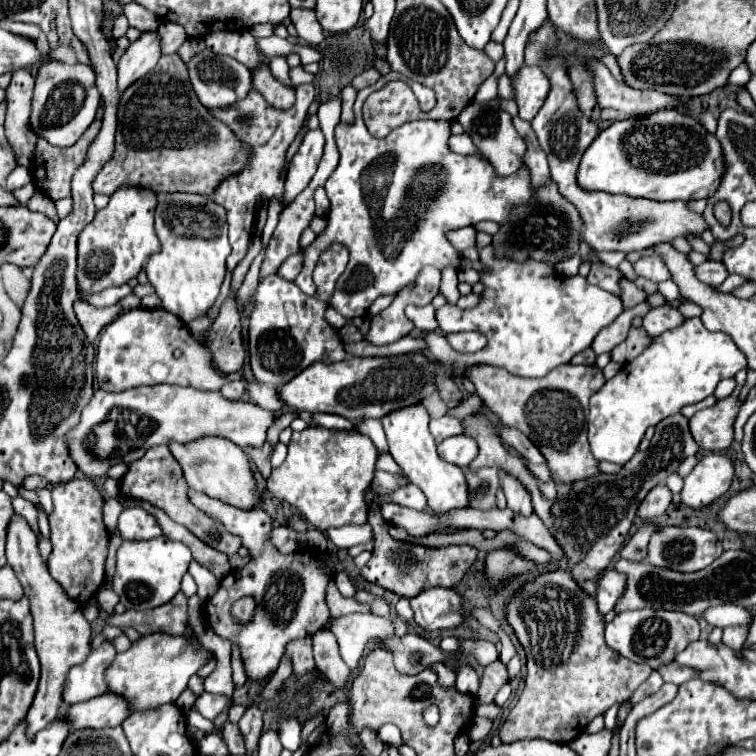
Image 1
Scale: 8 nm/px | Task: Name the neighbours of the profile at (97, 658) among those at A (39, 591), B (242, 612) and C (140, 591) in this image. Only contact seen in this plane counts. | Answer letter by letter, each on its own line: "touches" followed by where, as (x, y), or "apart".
A: touches (67, 676)
B: apart
C: apart

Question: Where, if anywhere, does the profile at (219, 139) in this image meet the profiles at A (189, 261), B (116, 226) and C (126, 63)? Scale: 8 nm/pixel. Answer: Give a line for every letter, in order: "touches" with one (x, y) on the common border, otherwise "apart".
A: touches (181, 192)
B: touches (134, 186)
C: touches (143, 76)

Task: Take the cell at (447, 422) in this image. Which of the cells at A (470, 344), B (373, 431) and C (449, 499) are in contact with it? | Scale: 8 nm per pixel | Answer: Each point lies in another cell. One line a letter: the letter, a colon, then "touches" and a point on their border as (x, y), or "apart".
A: apart
B: apart
C: touches (431, 432)

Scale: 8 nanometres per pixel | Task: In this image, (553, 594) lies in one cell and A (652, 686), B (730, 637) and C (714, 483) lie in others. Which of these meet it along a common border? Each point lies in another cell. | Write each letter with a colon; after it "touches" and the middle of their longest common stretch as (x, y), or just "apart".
A: touches (639, 685)
B: apart
C: apart

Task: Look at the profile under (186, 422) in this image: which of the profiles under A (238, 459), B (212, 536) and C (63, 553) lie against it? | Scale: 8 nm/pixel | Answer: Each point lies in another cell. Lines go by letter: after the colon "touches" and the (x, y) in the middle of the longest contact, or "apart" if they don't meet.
A: touches (209, 436)
B: touches (145, 451)
C: touches (88, 477)

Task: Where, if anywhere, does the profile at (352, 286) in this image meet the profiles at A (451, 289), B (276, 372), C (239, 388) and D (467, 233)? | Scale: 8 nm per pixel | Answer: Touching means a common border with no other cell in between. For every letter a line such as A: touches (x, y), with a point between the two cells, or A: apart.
A: touches (448, 267)
B: touches (337, 278)
C: apart
D: touches (451, 241)

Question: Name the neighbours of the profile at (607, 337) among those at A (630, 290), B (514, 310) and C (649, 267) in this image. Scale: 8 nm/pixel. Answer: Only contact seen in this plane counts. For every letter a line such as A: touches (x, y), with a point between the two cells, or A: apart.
A: touches (634, 305)
B: touches (606, 327)
C: apart

